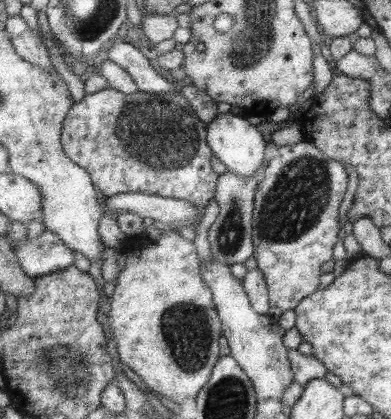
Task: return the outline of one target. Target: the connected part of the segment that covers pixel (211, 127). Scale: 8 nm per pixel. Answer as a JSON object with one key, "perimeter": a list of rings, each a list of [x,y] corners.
{"perimeter":[[[217,114],[206,126],[206,143],[215,157],[227,168],[227,172],[248,177],[255,170],[263,166],[263,136],[257,132],[255,126],[249,124],[249,120],[243,120],[241,116]]]}

